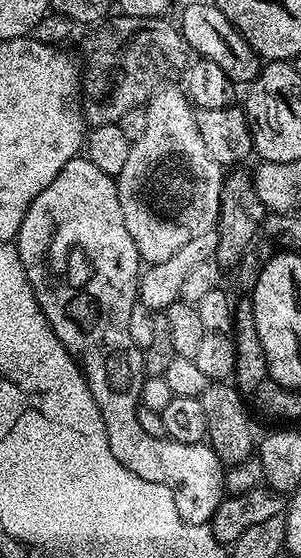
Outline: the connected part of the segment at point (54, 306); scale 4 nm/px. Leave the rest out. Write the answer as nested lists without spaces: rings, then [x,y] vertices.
[[[86,157],[70,159],[65,169],[61,169],[61,173],[57,173],[51,184],[35,198],[33,205],[29,205],[25,221],[21,221],[17,236],[21,257],[19,266],[25,269],[27,286],[37,297],[51,331],[57,333],[60,344],[68,355],[75,358],[78,370],[87,379],[93,401],[97,401],[97,409],[105,421],[107,447],[113,449],[113,457],[117,457],[129,473],[137,473],[137,477],[145,477],[145,481],[168,487],[175,494],[177,511],[185,522],[210,524],[213,513],[217,513],[217,505],[221,505],[225,498],[225,466],[210,442],[182,443],[169,438],[158,439],[145,433],[138,420],[145,378],[144,352],[131,345],[129,313],[133,313],[133,305],[139,298],[141,260],[137,245],[133,245],[133,237],[129,237],[129,229],[125,229],[125,217],[121,217],[121,201],[115,185],[112,176],[101,173],[101,169]]]

